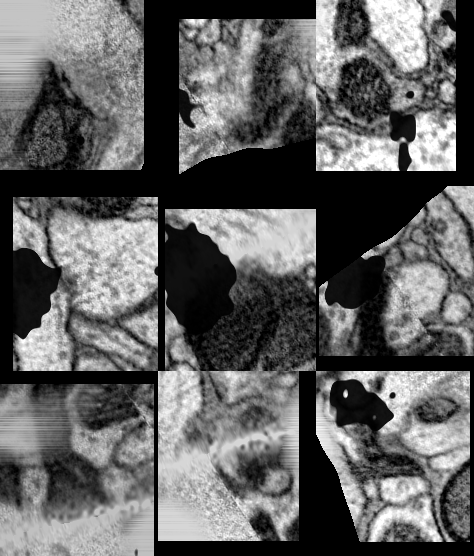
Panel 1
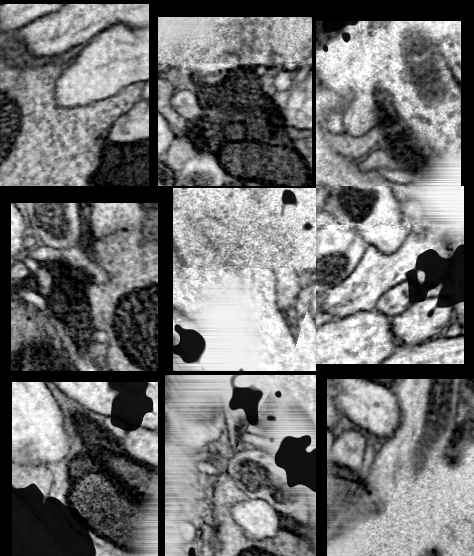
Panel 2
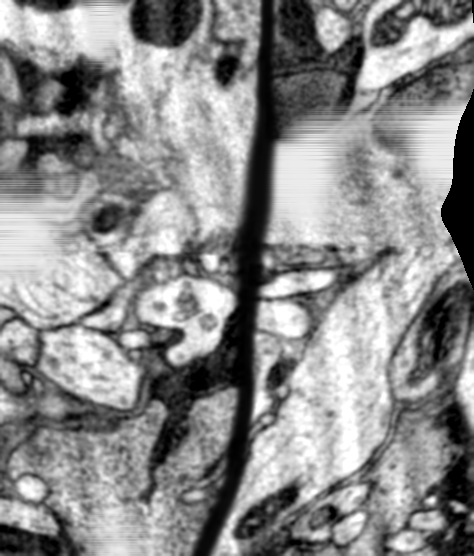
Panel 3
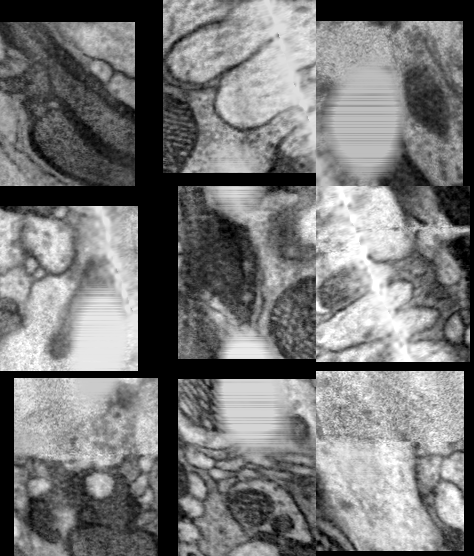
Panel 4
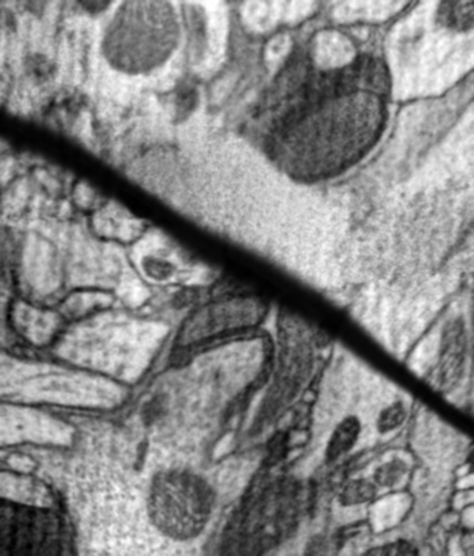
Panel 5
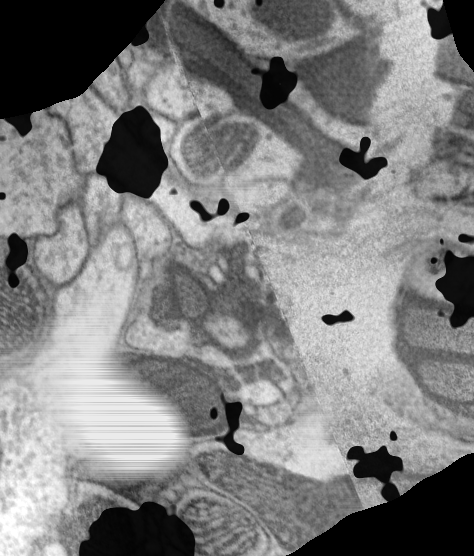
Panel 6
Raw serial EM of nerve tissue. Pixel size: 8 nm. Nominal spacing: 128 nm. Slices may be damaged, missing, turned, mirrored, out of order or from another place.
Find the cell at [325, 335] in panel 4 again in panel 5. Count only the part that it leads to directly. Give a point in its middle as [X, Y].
[52, 253]

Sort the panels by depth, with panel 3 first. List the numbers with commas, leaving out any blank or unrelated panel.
3, 5, 2, 4, 6, 1

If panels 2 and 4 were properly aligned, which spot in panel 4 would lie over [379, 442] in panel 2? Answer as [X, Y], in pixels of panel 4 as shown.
[42, 265]

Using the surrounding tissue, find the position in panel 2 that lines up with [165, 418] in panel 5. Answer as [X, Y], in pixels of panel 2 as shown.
[0, 56]

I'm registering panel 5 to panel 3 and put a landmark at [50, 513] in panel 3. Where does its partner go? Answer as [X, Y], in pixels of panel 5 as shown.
[45, 490]

